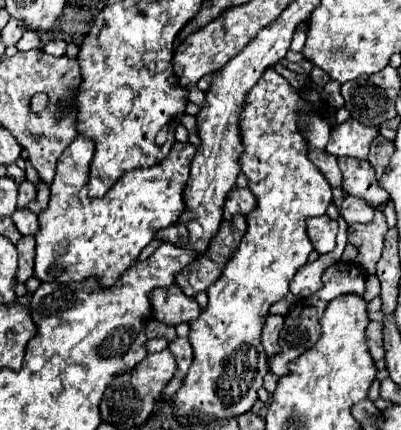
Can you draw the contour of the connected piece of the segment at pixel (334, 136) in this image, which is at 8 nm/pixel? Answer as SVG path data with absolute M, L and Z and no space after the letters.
M348 120L332 128L330 140L326 144L326 152L334 156L350 156L350 158L366 158L370 142L378 130L362 126L358 120Z

